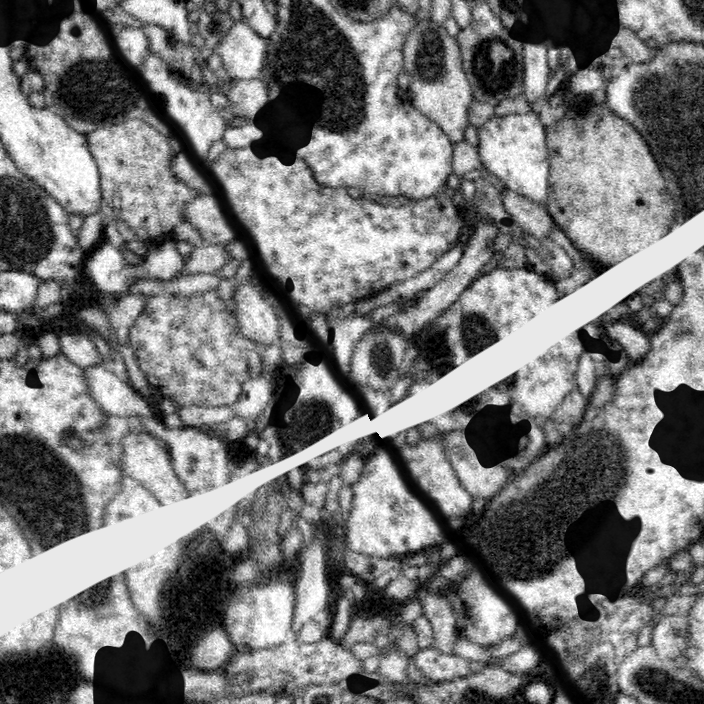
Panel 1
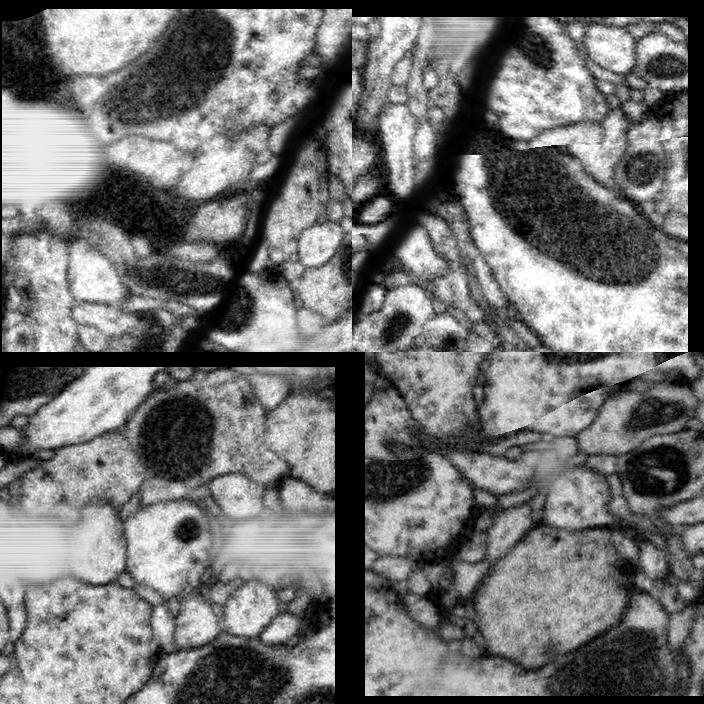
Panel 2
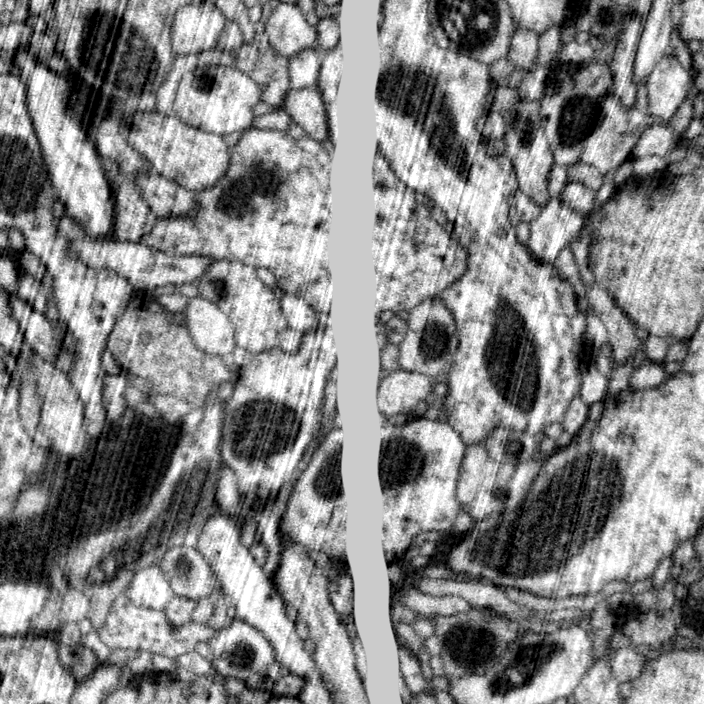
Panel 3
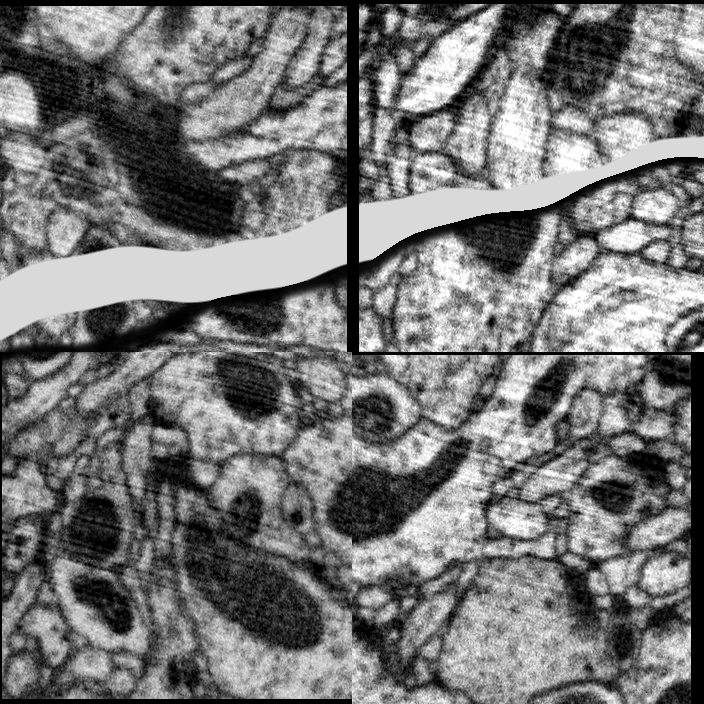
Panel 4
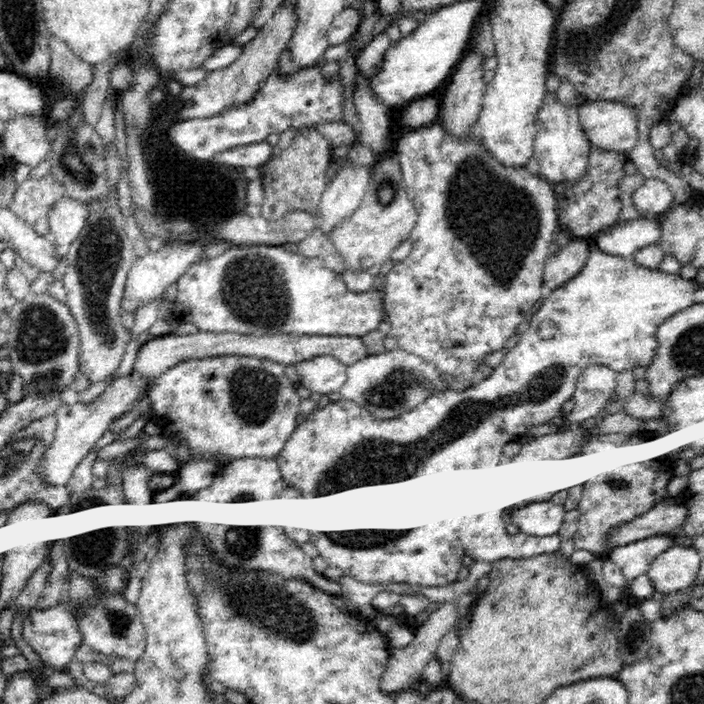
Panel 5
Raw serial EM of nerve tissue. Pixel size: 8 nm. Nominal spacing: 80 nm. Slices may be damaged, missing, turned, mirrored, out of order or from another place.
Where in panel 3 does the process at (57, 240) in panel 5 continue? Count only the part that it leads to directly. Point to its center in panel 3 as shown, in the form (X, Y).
(150, 588)

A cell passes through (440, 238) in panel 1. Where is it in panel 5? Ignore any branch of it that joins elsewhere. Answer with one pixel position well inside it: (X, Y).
(480, 244)

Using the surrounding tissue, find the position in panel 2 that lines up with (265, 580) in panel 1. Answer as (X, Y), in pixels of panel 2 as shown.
(132, 281)

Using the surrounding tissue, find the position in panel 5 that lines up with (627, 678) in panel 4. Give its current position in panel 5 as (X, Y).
(639, 667)

